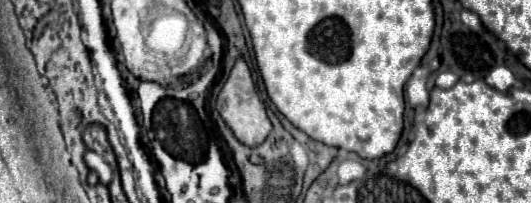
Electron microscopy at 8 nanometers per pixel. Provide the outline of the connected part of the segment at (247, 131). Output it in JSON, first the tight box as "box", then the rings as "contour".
{"box":[216,59,272,147],"contour":[[[238,59],[228,81],[224,83],[220,95],[218,95],[218,105],[216,105],[218,113],[222,115],[224,123],[228,125],[228,129],[234,133],[234,137],[246,145],[246,147],[256,147],[260,143],[264,143],[264,139],[270,135],[272,131],[272,123],[266,115],[266,109],[254,89],[254,81],[252,81],[252,75],[250,75],[250,69],[248,65],[244,63],[244,59]]]}

